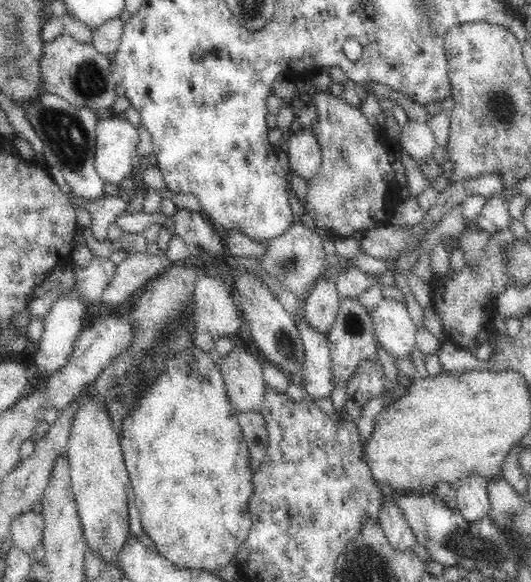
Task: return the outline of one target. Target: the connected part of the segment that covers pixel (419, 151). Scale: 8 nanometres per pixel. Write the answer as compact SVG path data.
M409 119L400 127L401 133L398 142L406 154L418 164L432 156L436 148L436 139L426 122L417 122Z

